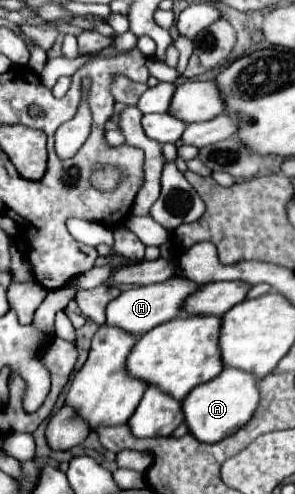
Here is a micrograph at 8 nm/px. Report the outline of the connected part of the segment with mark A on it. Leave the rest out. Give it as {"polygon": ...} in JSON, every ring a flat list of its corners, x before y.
{"polygon":[[224,368,220,376,214,380,196,386,184,400,184,418,190,428,190,434,196,436,200,442,220,442,226,436,234,434,238,428,242,428,256,412,258,408,258,378,252,376,250,372,236,370,236,368]]}

